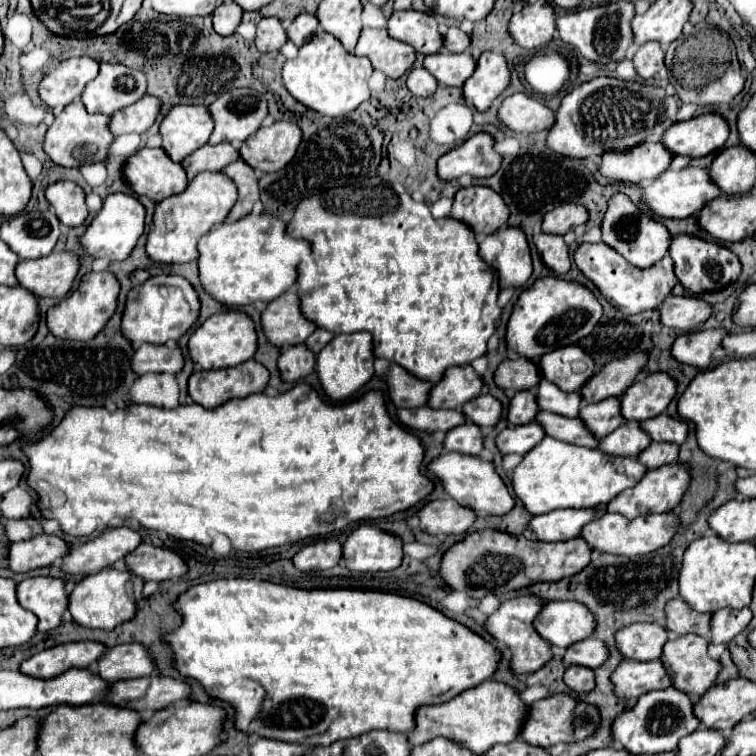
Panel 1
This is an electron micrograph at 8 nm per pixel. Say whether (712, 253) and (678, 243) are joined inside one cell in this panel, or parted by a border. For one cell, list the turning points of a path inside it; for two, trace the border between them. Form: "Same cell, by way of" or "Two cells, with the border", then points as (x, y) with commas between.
Same cell, by way of (711, 247)

